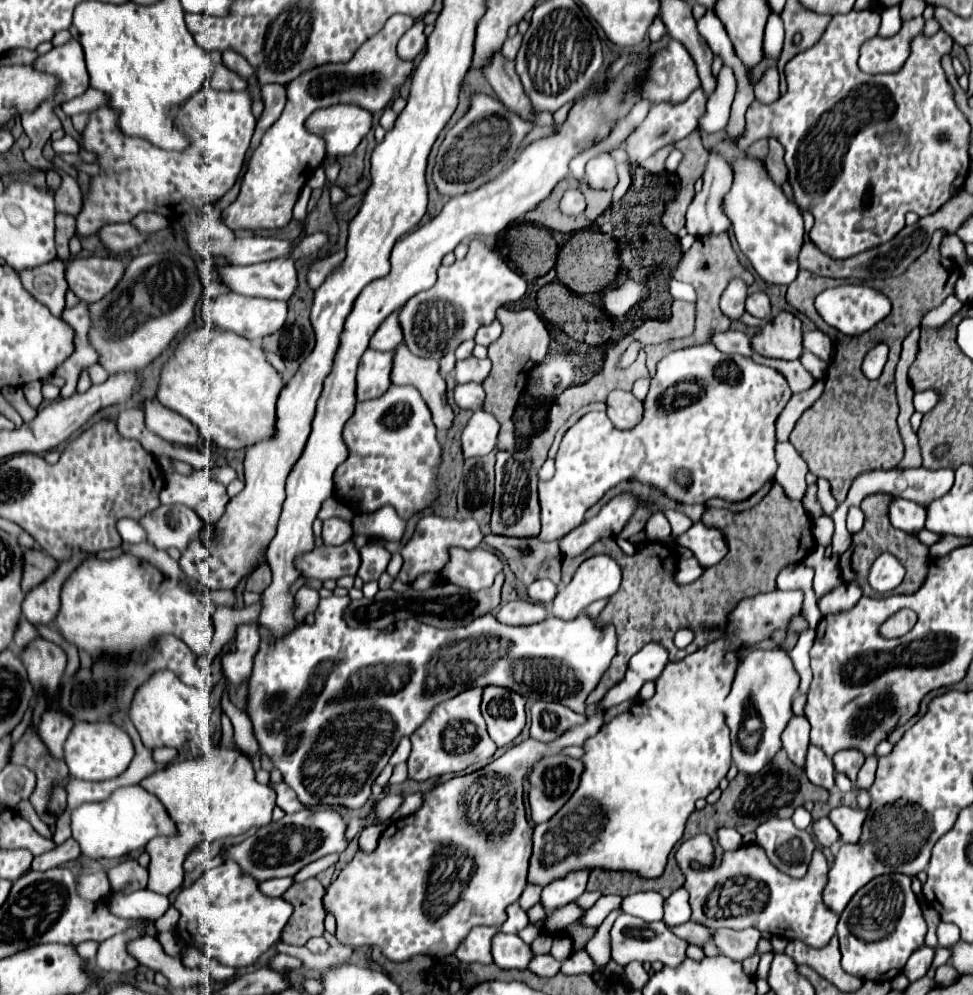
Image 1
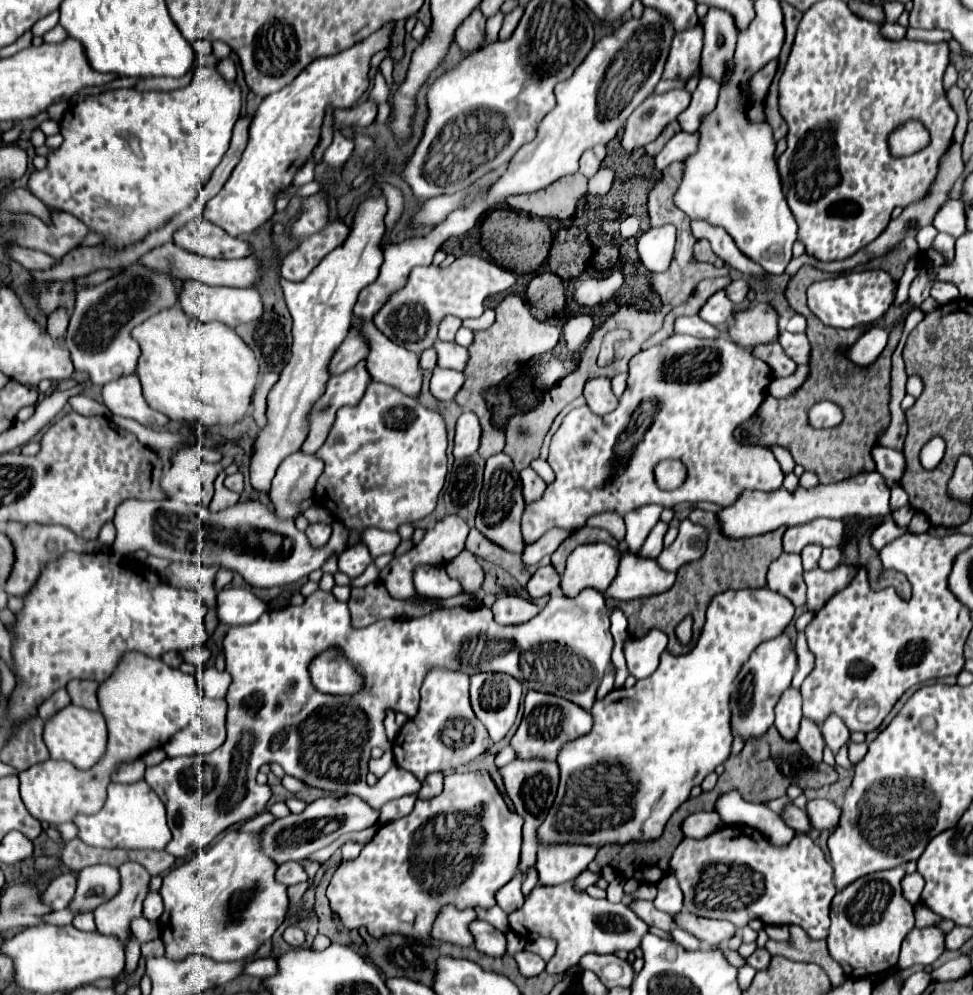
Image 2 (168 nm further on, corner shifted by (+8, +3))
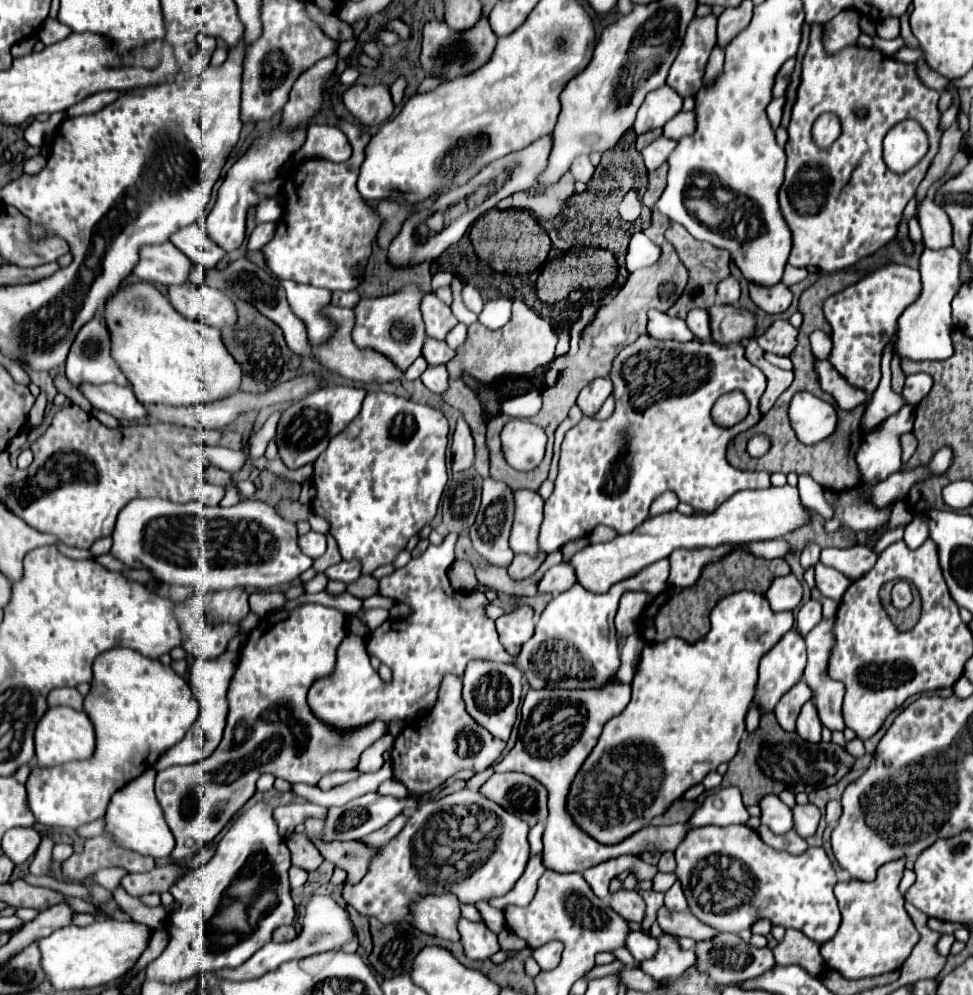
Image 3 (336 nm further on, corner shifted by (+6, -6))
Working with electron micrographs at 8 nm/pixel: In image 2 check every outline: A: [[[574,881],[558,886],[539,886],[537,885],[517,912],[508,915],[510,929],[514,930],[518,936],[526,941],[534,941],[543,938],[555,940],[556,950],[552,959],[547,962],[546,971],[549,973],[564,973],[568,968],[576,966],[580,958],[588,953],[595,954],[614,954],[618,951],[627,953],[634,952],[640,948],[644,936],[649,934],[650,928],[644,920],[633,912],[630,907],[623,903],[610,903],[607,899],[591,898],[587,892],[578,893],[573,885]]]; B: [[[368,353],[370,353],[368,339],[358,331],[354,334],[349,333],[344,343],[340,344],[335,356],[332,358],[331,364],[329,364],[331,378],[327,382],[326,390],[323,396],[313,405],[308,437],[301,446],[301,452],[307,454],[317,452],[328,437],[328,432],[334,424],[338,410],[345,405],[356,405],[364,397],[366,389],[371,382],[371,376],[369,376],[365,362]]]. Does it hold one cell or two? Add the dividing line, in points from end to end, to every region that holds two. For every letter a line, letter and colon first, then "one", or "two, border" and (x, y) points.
A: one
B: two, border (364, 360), (362, 359), (348, 369), (331, 375)

